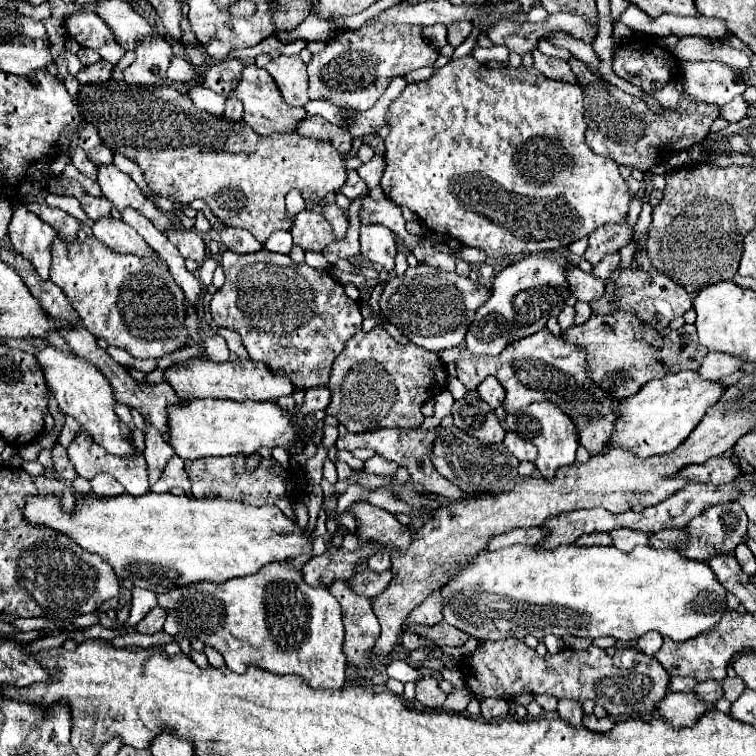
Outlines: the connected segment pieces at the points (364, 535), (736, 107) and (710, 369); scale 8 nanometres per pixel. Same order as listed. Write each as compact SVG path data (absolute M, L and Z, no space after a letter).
M354 502L348 512L354 514L356 534L360 540L380 540L388 550L406 550L412 534L390 512L370 502Z
M738 96L732 102L720 106L720 118L728 120L728 122L740 122L746 116L746 110L748 110L748 104L744 102L742 96Z
M718 352L718 354L706 354L704 358L702 358L702 364L700 364L700 368L696 370L704 380L710 380L710 382L714 382L714 380L718 380L718 378L722 378L722 376L728 376L728 374L732 374L732 372L736 372L740 366L742 366L744 362L742 360L738 360L738 358L734 358L734 356L726 356L726 354L722 354L722 352Z

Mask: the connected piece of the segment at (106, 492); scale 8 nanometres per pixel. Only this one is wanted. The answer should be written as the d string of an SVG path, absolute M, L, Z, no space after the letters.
M98 474L96 478L90 480L90 484L92 484L92 494L100 496L100 498L120 496L120 494L126 492L124 486L118 480L114 480L112 476L108 476L108 474Z

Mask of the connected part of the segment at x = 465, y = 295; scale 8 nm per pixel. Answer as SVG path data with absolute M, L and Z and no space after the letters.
M418 264L416 268L408 268L402 276L390 278L384 284L382 296L380 296L380 306L384 316L388 318L390 324L394 324L404 336L408 336L416 346L424 348L424 350L444 350L444 348L454 348L460 346L464 342L466 330L474 318L474 312L488 300L488 290L478 284L472 282L466 276L460 276L456 272L444 272L440 268L428 266L428 264Z

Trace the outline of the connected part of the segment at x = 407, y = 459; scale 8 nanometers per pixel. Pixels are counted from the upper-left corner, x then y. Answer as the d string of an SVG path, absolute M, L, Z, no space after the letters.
M338 426L340 436L336 440L336 448L338 450L356 450L356 448L372 448L376 454L408 468L412 482L414 484L422 484L422 492L426 494L436 494L442 498L450 498L450 500L462 500L466 494L462 490L458 490L454 484L450 484L450 480L446 480L444 476L440 476L430 460L430 448L434 442L434 430L406 430L406 428L386 428L386 430L376 430L376 432L366 432L366 434L348 434L342 426Z

